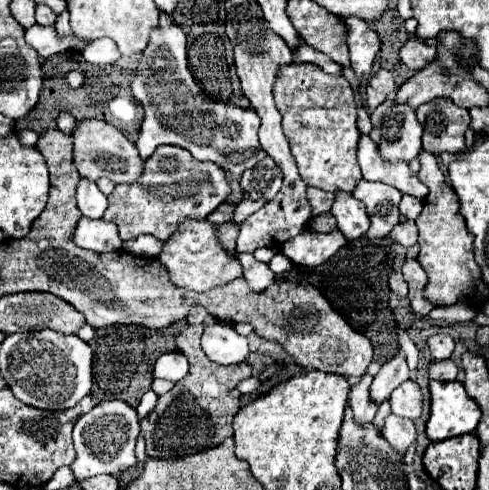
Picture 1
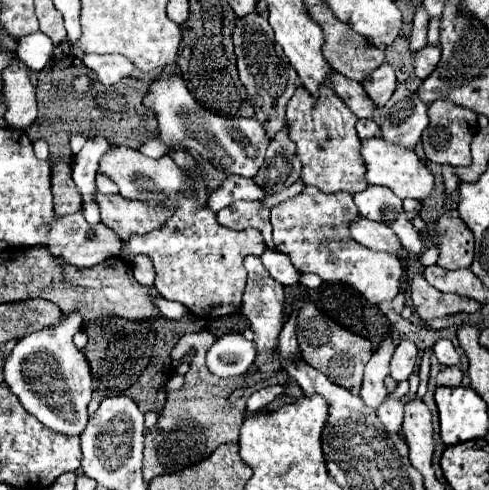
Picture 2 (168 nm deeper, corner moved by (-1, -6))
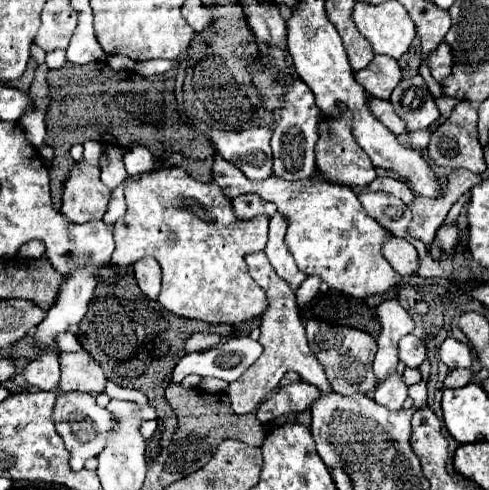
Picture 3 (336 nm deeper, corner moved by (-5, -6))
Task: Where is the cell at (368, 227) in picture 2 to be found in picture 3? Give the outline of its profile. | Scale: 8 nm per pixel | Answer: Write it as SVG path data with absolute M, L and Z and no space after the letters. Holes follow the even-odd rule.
M391 235L389 239L383 241L381 249L383 249L383 257L401 275L417 273L417 251L415 251L415 247L409 241Z

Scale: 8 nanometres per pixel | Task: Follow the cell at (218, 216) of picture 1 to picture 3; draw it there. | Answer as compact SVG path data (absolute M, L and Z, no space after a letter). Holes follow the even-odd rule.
M247 193L247 195L241 195L241 197L235 197L231 201L233 205L233 211L239 219L255 219L259 215L267 215L269 219L275 215L277 207L269 201L263 201L261 197L253 195L253 193Z

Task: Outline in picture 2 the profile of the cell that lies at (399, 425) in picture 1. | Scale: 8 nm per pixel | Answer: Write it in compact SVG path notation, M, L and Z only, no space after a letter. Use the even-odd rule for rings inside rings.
M387 397L379 405L377 417L379 417L379 421L385 425L385 429L389 433L399 433L401 431L401 423L403 423L403 401Z

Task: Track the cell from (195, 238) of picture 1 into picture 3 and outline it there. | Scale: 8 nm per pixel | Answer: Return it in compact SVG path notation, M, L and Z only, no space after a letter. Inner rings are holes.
M181 167L169 169L155 169L143 173L139 179L125 181L125 201L127 213L115 223L115 253L111 257L113 265L129 267L141 257L155 257L163 269L163 285L159 303L187 319L201 319L213 325L219 323L241 323L253 317L259 317L265 307L267 299L259 285L253 283L253 277L247 273L245 255L263 251L267 243L267 217L259 217L253 221L235 219L231 213L231 201L219 191L219 185L199 183Z

